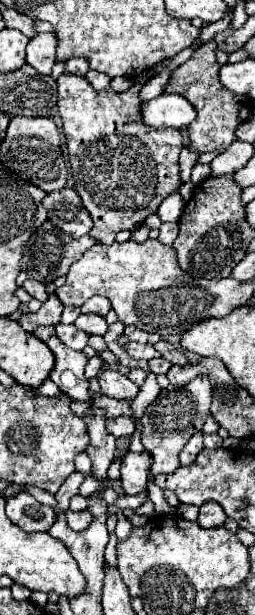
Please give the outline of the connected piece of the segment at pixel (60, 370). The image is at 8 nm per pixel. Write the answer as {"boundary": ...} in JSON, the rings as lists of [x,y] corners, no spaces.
{"boundary":[[[41,326],[33,334],[43,340],[55,354],[55,368],[51,372],[51,380],[61,388],[61,392],[75,400],[89,400],[89,382],[83,376],[87,356],[61,344],[61,340],[57,340],[55,326]]]}

